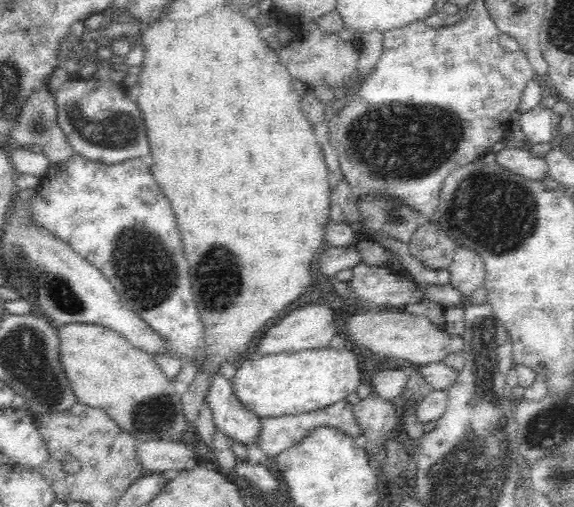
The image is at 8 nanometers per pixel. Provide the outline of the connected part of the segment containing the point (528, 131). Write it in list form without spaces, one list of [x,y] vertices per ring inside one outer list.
[[[540,104],[521,114],[519,136],[531,144],[550,142],[554,129],[551,123],[553,114],[552,108],[543,107]]]

